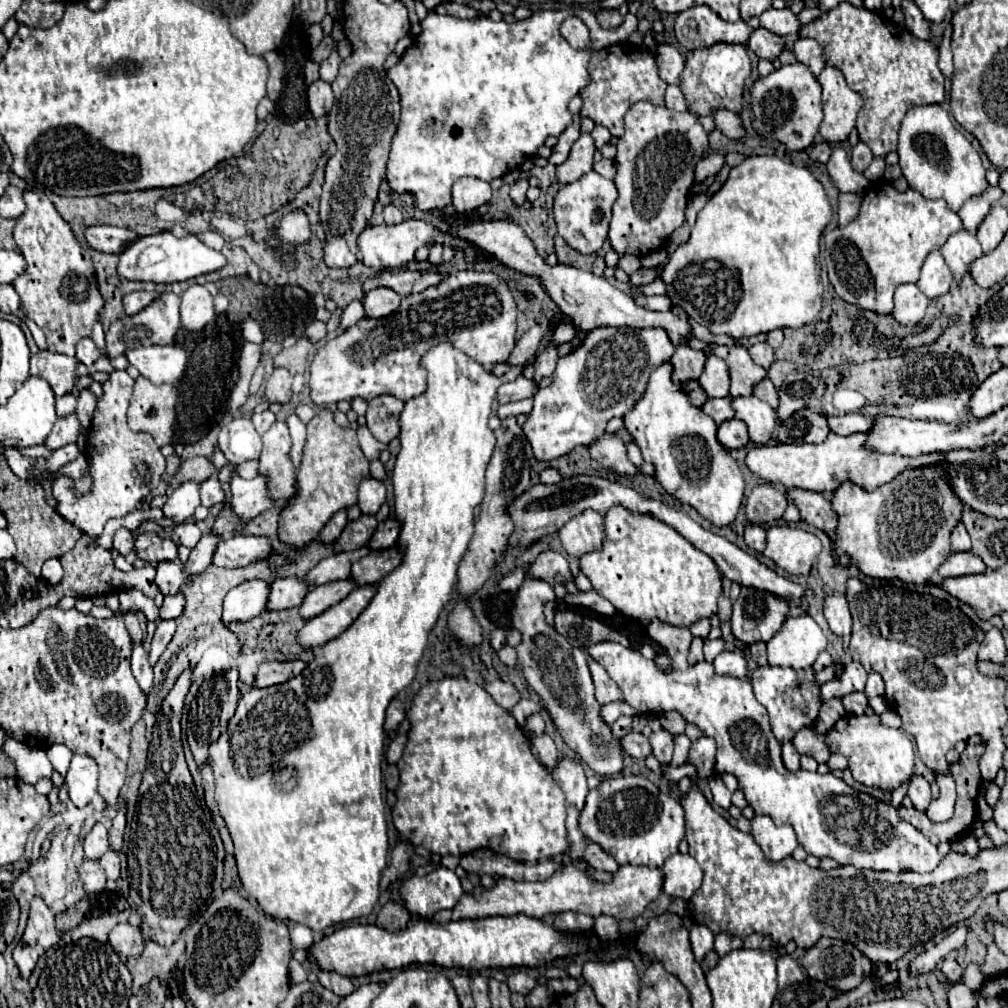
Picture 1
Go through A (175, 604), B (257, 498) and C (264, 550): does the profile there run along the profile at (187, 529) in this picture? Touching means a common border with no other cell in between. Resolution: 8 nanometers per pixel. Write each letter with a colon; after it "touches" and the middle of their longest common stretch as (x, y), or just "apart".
A: apart
B: apart
C: apart

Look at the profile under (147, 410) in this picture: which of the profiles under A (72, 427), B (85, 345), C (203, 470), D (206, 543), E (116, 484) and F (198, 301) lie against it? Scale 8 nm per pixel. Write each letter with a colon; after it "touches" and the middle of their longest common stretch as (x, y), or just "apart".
A: apart
B: apart
C: apart
D: apart
E: touches (132, 428)
F: apart

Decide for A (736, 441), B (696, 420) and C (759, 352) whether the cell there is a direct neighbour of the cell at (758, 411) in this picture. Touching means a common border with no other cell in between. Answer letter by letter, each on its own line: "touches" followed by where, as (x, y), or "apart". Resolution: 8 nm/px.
A: touches (747, 427)
B: apart
C: apart

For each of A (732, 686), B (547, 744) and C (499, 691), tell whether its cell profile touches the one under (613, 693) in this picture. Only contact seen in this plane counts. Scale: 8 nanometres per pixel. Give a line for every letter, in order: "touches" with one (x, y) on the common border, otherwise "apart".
A: touches (609, 675)
B: apart
C: apart

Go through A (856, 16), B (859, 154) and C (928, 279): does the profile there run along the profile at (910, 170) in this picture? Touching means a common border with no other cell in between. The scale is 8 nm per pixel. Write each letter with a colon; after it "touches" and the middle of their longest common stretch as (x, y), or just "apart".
A: touches (905, 115)
B: apart
C: apart

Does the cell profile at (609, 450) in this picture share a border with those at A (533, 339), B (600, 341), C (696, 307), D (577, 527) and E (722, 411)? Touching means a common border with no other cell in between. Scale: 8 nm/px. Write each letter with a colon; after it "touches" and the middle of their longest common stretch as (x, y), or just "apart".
A: apart
B: touches (597, 439)
C: apart
D: apart
E: apart

